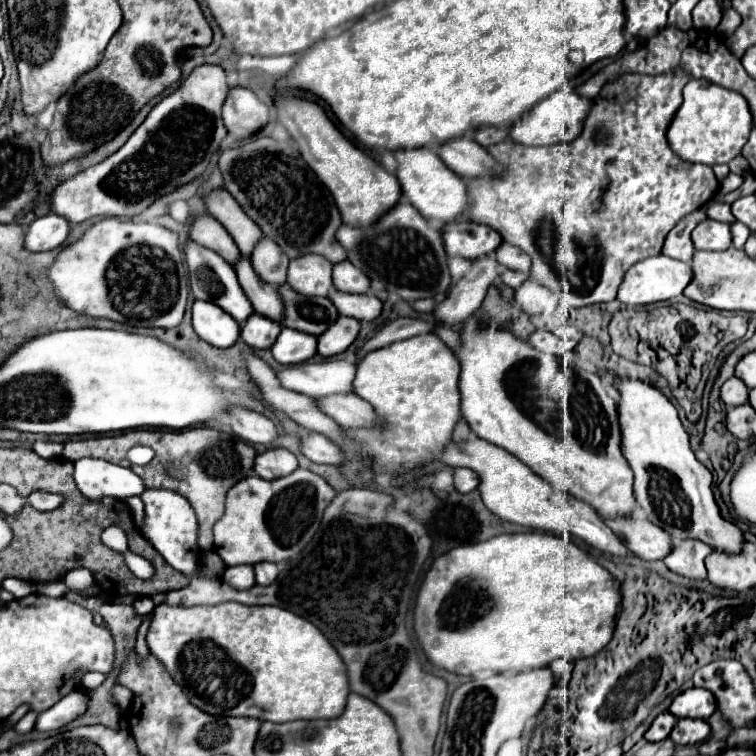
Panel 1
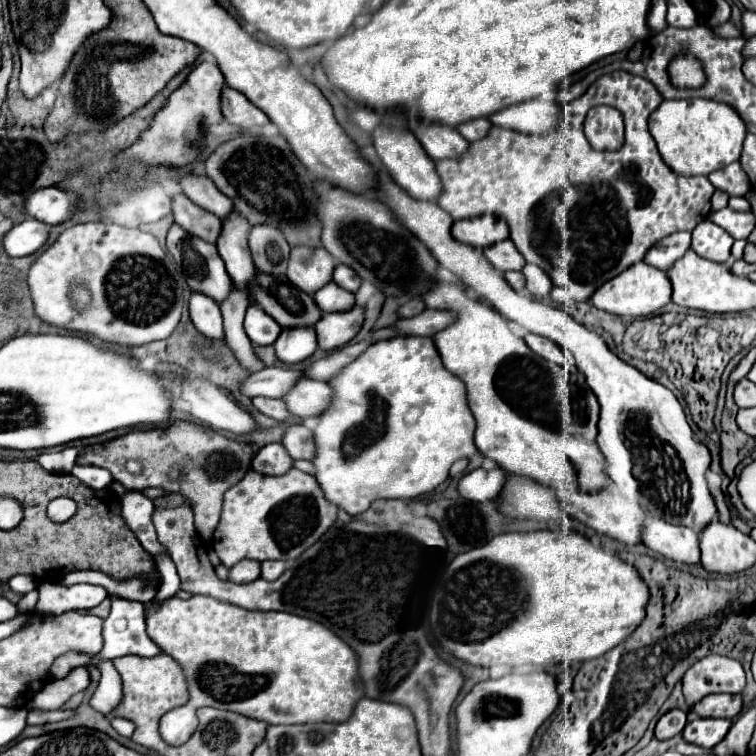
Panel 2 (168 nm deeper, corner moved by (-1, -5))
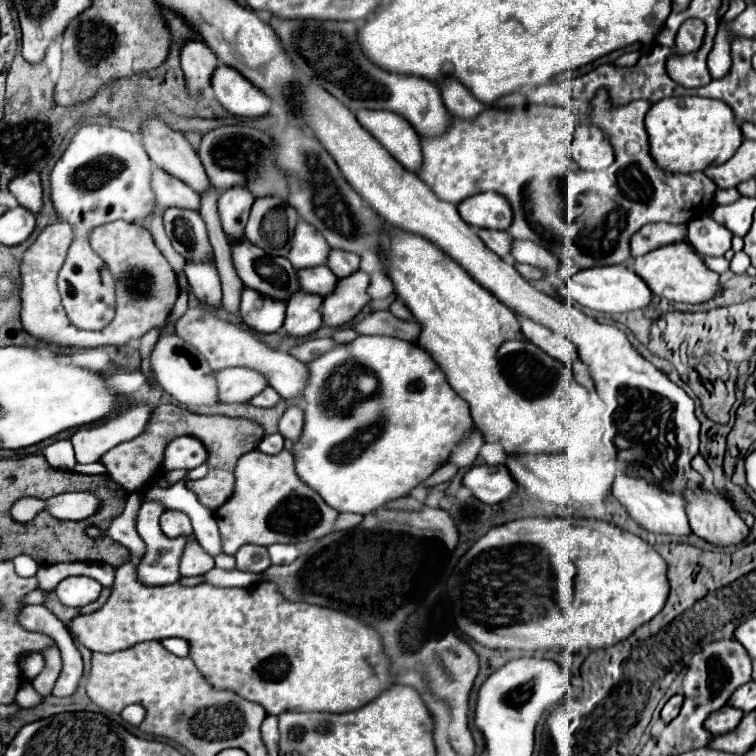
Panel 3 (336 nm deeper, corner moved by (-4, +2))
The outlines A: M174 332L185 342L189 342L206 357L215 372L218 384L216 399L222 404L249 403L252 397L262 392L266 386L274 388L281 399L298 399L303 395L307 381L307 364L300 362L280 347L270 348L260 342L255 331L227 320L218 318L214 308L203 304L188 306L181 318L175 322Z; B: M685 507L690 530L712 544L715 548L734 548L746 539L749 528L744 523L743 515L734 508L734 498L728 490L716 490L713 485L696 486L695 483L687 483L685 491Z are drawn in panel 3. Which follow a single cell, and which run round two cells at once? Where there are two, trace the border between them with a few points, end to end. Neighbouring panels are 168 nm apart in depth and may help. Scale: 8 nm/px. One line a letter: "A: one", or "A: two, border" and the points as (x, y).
A: two, border (217, 371), (223, 367), (249, 367), (257, 371), (269, 384)
B: one

